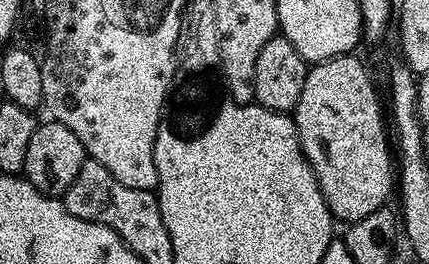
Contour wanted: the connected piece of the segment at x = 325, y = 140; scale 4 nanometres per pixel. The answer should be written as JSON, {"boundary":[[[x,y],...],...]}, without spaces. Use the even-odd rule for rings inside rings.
{"boundary":[[[348,55],[312,64],[293,111],[299,142],[317,175],[321,195],[332,218],[343,223],[365,219],[384,208],[397,181],[389,133],[383,130],[385,109],[379,106],[381,93],[375,90],[366,67],[357,58]]]}

